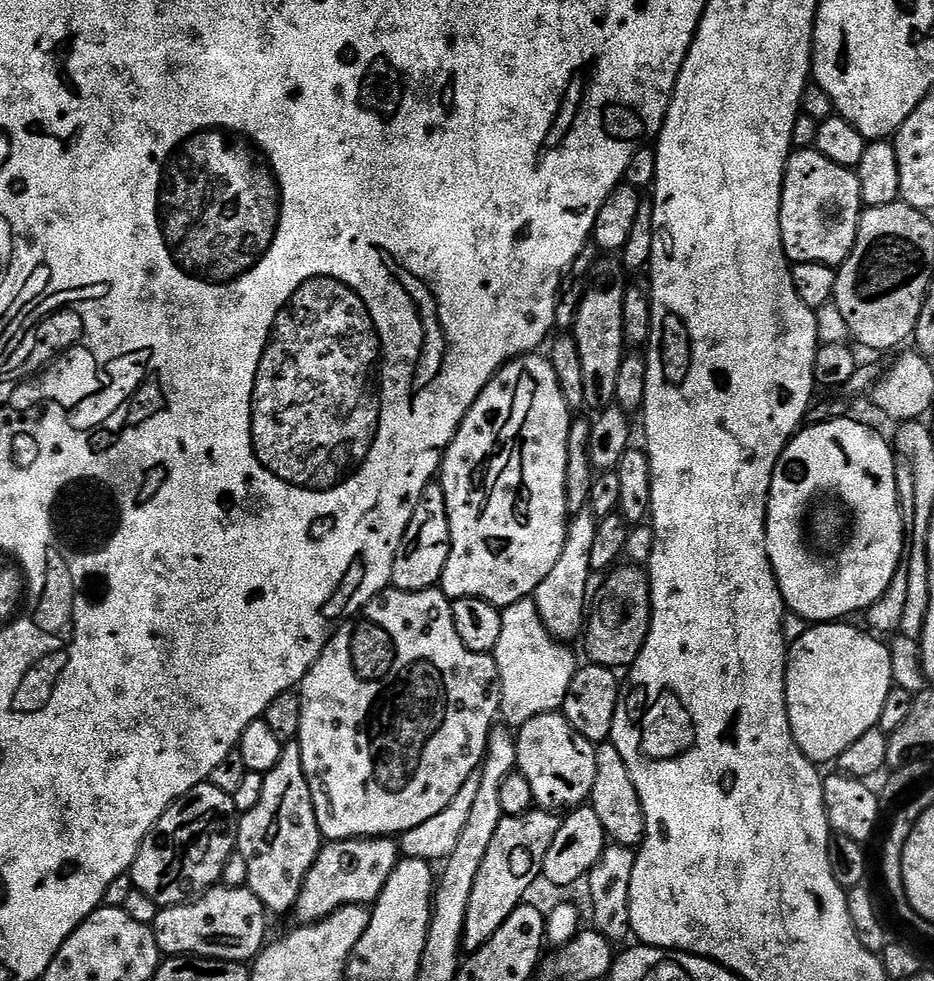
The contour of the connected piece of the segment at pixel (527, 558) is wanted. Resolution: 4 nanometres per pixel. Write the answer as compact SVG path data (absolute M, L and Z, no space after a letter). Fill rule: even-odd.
M529 354L509 360L497 372L493 380L484 387L482 394L478 394L478 398L470 406L466 418L462 418L454 438L442 453L438 469L438 483L440 489L446 494L446 514L450 518L450 542L452 545L450 546L450 558L446 558L446 570L442 570L439 587L451 601L473 596L495 604L497 608L503 610L509 604L529 599L535 593L536 587L544 581L546 574L550 574L550 570L554 570L554 562L558 562L564 549L570 523L568 503L566 502L566 462L568 461L568 439L574 416L562 394L562 386L558 382L558 374L554 374L551 359L547 355L540 355Z

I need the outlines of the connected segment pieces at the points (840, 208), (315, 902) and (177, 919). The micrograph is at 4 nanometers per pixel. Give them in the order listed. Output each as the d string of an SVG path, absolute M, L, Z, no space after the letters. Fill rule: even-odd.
M808 148L793 151L784 171L780 203L784 255L792 264L818 262L839 266L852 253L858 234L862 211L860 178L853 169L838 166L838 162L830 162L830 158Z
M369 836L358 840L333 840L321 847L314 866L304 879L302 890L296 899L294 916L301 925L315 924L331 912L351 904L372 906L383 892L391 872L402 859L397 841L382 836Z
M213 886L189 903L175 904L173 908L160 908L156 913L154 931L161 953L168 958L190 956L209 960L252 962L265 947L267 918L269 919L263 902L247 886Z

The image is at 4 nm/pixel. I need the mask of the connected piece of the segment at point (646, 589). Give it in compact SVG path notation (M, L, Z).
M613 567L603 577L604 585L597 592L595 589L594 603L586 620L586 635L583 637L589 656L587 659L613 670L627 669L635 662L646 642L652 621L652 585L648 583L647 571L643 567L620 567Z

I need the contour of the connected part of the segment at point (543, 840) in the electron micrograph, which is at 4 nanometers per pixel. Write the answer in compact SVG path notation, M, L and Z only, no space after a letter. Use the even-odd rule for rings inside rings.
M529 810L522 816L504 815L494 830L494 839L486 849L486 858L482 858L482 867L478 870L478 879L474 881L474 891L470 894L470 906L464 923L465 953L478 951L490 938L494 938L498 926L510 918L510 914L525 899L532 883L541 879L544 870L546 850L558 834L561 817L547 810Z

